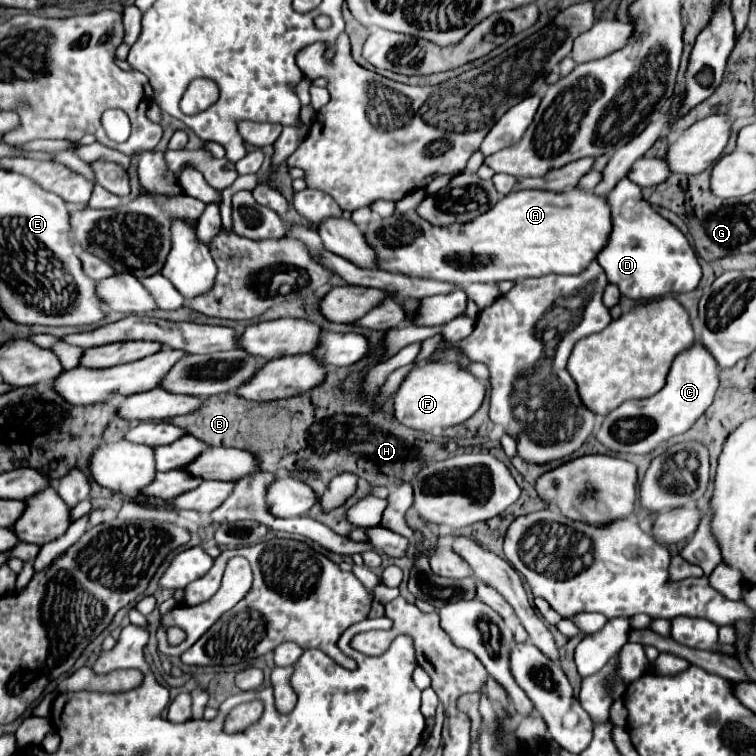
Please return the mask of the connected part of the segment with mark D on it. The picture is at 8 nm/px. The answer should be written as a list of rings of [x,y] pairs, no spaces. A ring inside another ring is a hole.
[[[626,176],[610,190],[608,200],[614,228],[606,248],[598,254],[598,264],[604,268],[608,282],[616,284],[620,294],[632,300],[652,300],[670,292],[692,292],[702,278],[702,270],[686,236],[656,214],[652,206],[644,202],[640,186],[632,184]]]

